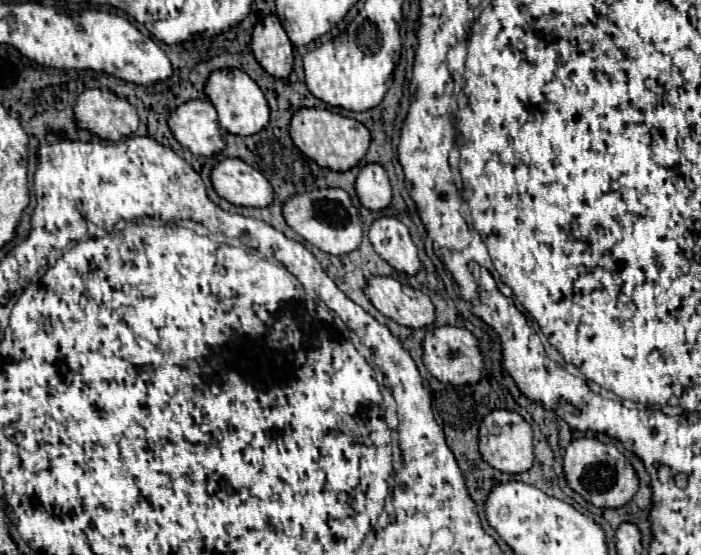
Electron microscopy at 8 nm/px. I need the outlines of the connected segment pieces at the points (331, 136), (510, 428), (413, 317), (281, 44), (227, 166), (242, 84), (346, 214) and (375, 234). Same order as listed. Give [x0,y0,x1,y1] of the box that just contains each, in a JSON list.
[[289,108,371,170],[479,410,533,472],[363,276,435,328],[251,16,293,78],[211,158,273,206],[205,68,269,136],[281,188,361,256],[369,216,421,274]]

